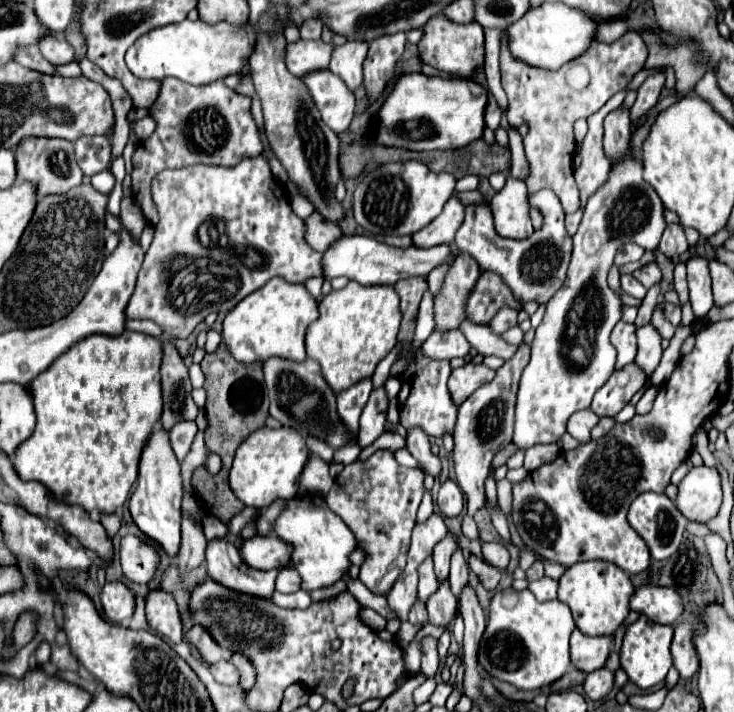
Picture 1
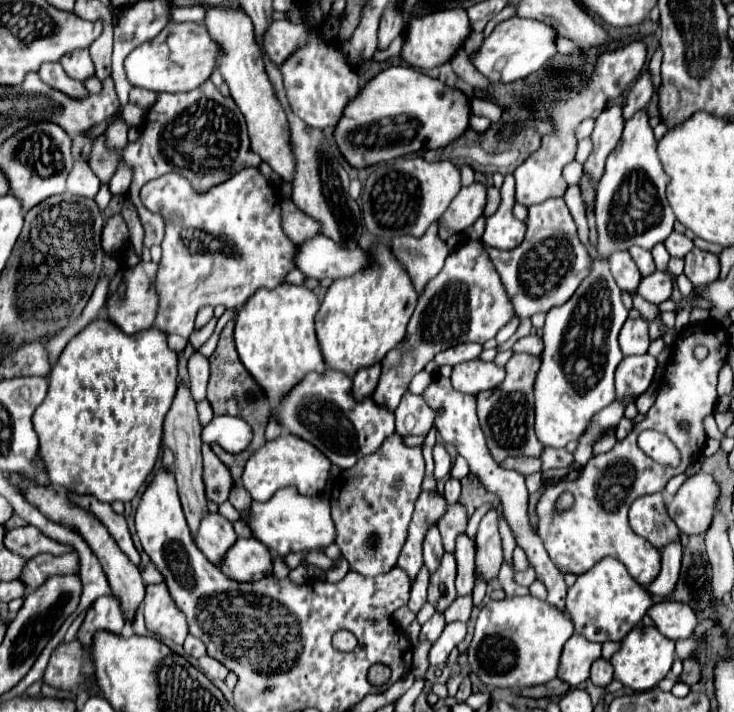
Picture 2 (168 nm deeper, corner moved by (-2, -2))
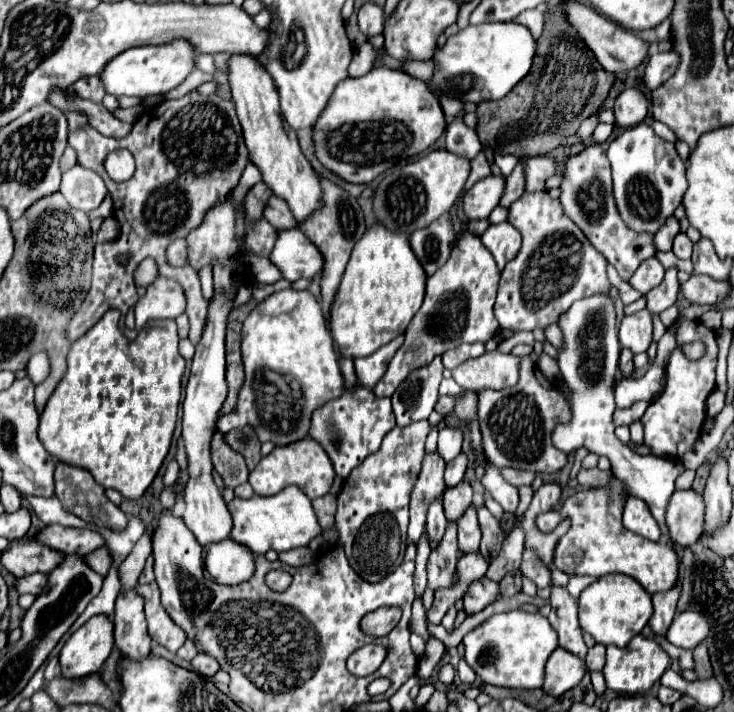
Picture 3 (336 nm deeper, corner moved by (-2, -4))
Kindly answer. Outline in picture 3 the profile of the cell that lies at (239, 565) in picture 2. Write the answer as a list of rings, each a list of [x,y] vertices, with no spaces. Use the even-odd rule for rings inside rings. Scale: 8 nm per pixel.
[[[221,540],[203,548],[203,564],[209,580],[217,584],[241,584],[255,572],[253,554],[233,540]]]

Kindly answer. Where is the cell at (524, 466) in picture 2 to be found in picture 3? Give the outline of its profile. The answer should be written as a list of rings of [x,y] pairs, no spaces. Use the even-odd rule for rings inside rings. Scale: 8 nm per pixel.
[[[503,468],[501,474],[503,474],[503,478],[505,478],[509,484],[513,484],[513,486],[529,486],[529,484],[533,482],[533,478],[535,478],[533,472],[515,470],[515,468]]]

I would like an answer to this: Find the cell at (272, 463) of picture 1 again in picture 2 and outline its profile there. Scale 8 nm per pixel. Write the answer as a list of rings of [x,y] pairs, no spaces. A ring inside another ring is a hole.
[[[285,432],[279,438],[265,442],[259,450],[255,450],[255,454],[251,454],[245,464],[241,482],[255,502],[269,500],[277,490],[287,486],[295,486],[303,496],[317,496],[323,492],[323,486],[329,478],[329,466],[331,462],[315,446],[303,438],[295,438],[295,434]]]

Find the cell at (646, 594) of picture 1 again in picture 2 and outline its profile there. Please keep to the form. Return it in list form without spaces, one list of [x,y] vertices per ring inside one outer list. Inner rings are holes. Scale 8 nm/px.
[[[665,600],[665,602],[653,604],[647,614],[653,618],[659,632],[671,640],[687,638],[697,626],[697,618],[695,618],[693,608],[683,602]]]

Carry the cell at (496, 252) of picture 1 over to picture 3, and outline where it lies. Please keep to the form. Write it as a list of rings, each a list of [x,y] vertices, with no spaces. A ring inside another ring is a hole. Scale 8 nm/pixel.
[[[525,192],[517,202],[509,208],[508,222],[511,223],[523,236],[523,246],[515,260],[511,260],[503,274],[495,302],[495,318],[501,330],[521,332],[521,330],[535,330],[547,328],[549,324],[559,322],[559,316],[571,308],[575,300],[589,298],[595,294],[609,296],[609,278],[607,278],[607,260],[591,246],[585,234],[563,214],[559,200],[553,200],[547,192]]]

